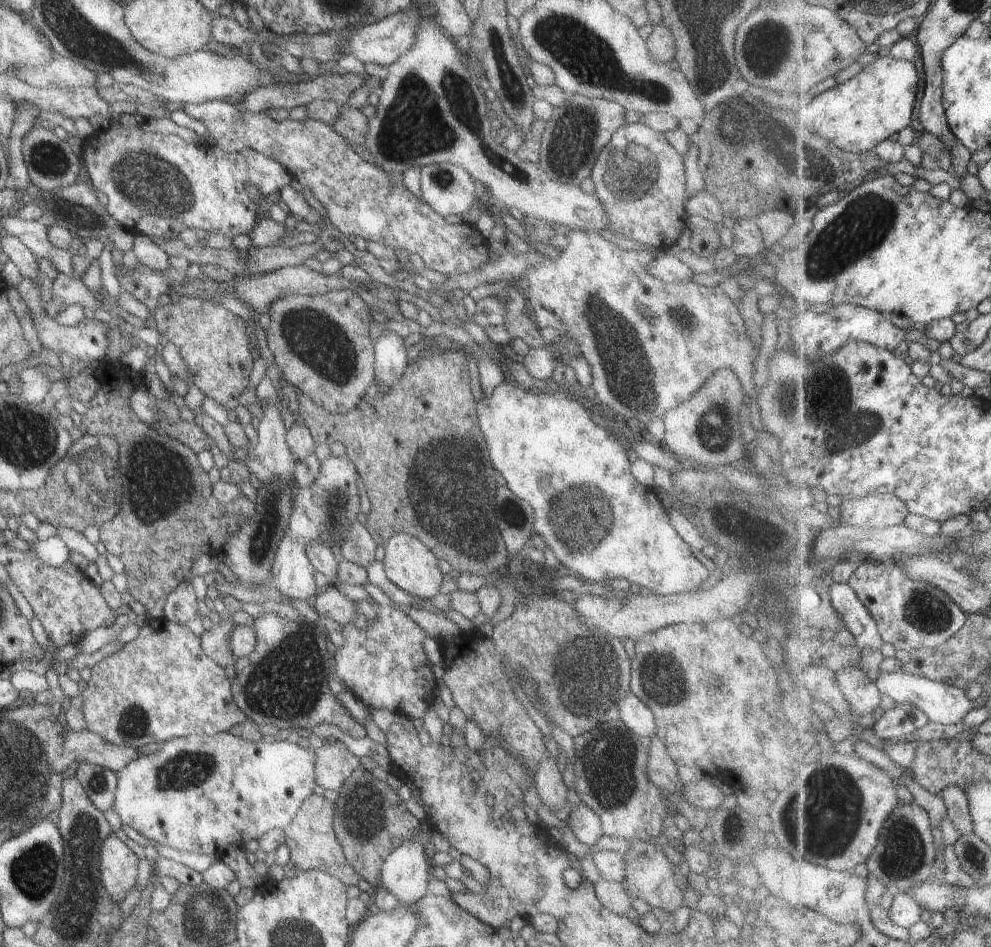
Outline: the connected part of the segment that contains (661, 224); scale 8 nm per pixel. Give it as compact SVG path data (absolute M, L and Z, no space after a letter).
M631 119L619 126L607 145L598 152L587 185L605 208L605 218L609 224L605 231L611 234L663 250L675 243L679 231L686 228L684 205L688 195L684 190L682 156L666 142L664 134L654 132L637 120Z

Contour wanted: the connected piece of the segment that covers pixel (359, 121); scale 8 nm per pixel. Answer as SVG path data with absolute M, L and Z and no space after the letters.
M344 103L339 110L339 116L333 120L330 126L332 131L339 134L349 145L363 146L367 121L360 110L351 109Z

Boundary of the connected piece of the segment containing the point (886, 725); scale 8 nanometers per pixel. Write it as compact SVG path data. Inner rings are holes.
M913 702L896 703L895 708L883 712L883 717L875 724L875 732L886 736L903 736L923 728L931 722L927 712L919 709Z

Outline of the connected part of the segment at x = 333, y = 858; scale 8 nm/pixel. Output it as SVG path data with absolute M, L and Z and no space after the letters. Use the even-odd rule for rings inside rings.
M312 793L301 802L291 822L287 826L283 826L282 829L284 833L283 844L289 850L288 862L283 865L283 877L291 878L291 876L295 876L299 872L305 872L305 870L319 870L337 878L341 884L356 887L359 892L365 892L371 896L374 887L359 878L355 874L355 870L351 866L347 866L347 862L345 862L341 846L339 846L332 830L333 814L334 804L323 796Z

